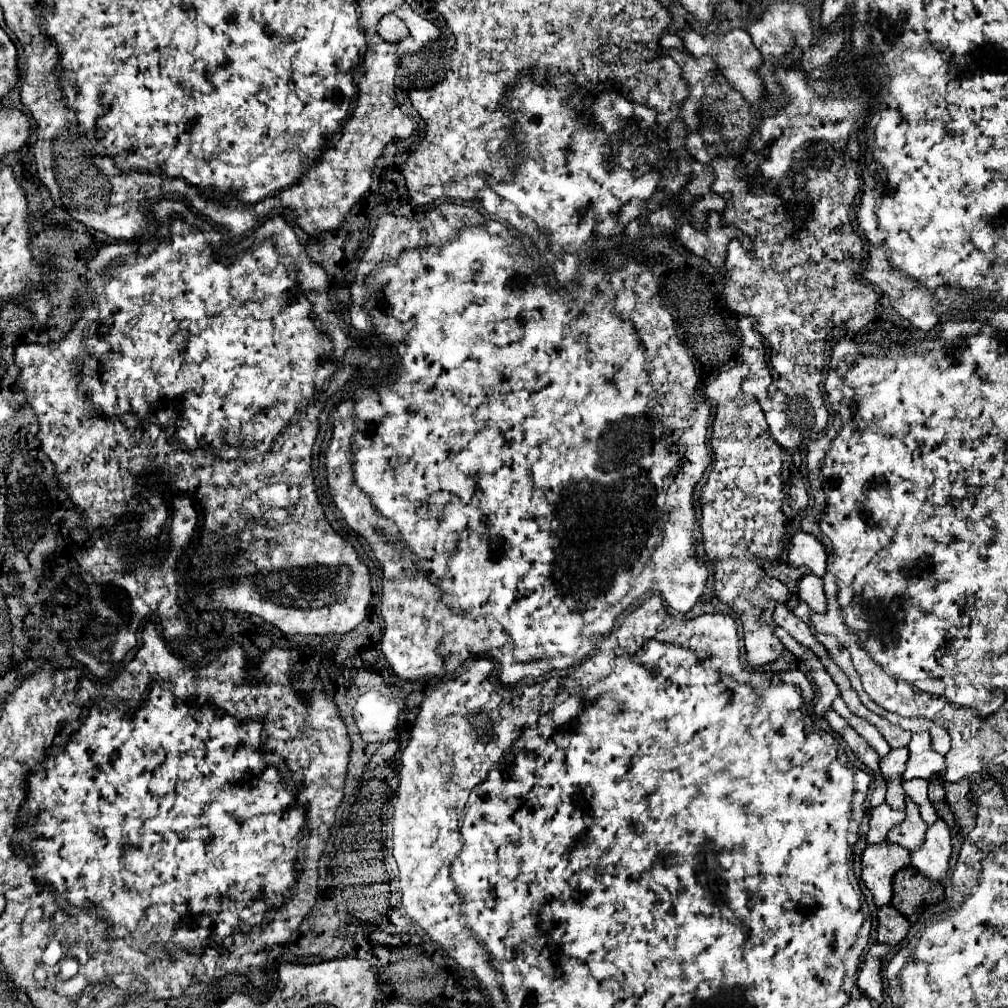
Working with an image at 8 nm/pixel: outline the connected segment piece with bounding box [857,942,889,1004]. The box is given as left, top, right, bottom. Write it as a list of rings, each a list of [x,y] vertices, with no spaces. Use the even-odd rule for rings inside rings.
[[[873,944],[869,952],[865,954],[865,960],[861,964],[859,976],[857,976],[857,986],[873,1000],[879,1004],[883,1002],[883,980],[881,980],[881,960],[889,954],[887,944]]]

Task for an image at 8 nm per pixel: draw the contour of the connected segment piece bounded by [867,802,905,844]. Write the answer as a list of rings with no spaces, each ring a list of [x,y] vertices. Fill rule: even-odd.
[[[887,802],[879,804],[877,808],[871,810],[871,820],[869,820],[869,832],[867,832],[867,842],[877,844],[885,842],[887,832],[905,818],[903,810],[893,810]]]

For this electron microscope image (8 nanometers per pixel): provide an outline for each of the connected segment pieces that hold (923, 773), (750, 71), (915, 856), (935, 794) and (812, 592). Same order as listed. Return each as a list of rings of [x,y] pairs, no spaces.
[[[929,732],[913,734],[913,738],[911,738],[907,748],[909,748],[911,754],[909,754],[907,770],[903,772],[905,780],[911,780],[911,778],[929,780],[933,774],[939,774],[939,776],[945,774],[945,756],[937,754],[931,748]]]
[[[683,28],[677,32],[677,36],[683,40],[685,50],[697,58],[701,58],[703,54],[711,54],[713,58],[717,58],[717,66],[719,70],[725,74],[725,78],[733,84],[735,90],[739,90],[745,100],[749,104],[757,104],[763,98],[763,82],[757,76],[757,68],[761,64],[761,54],[759,50],[753,46],[751,36],[745,30],[731,30],[727,34],[697,34],[691,28]]]
[[[943,820],[927,828],[925,842],[911,852],[911,866],[933,880],[943,880],[949,868],[951,832]]]
[[[933,776],[931,780],[929,780],[929,798],[931,800],[943,800],[943,782],[941,782],[941,778],[939,776]]]
[[[809,572],[797,582],[797,590],[799,590],[799,600],[807,602],[811,610],[815,610],[815,612],[825,610],[825,594],[823,594],[821,578],[817,578],[815,574]]]

